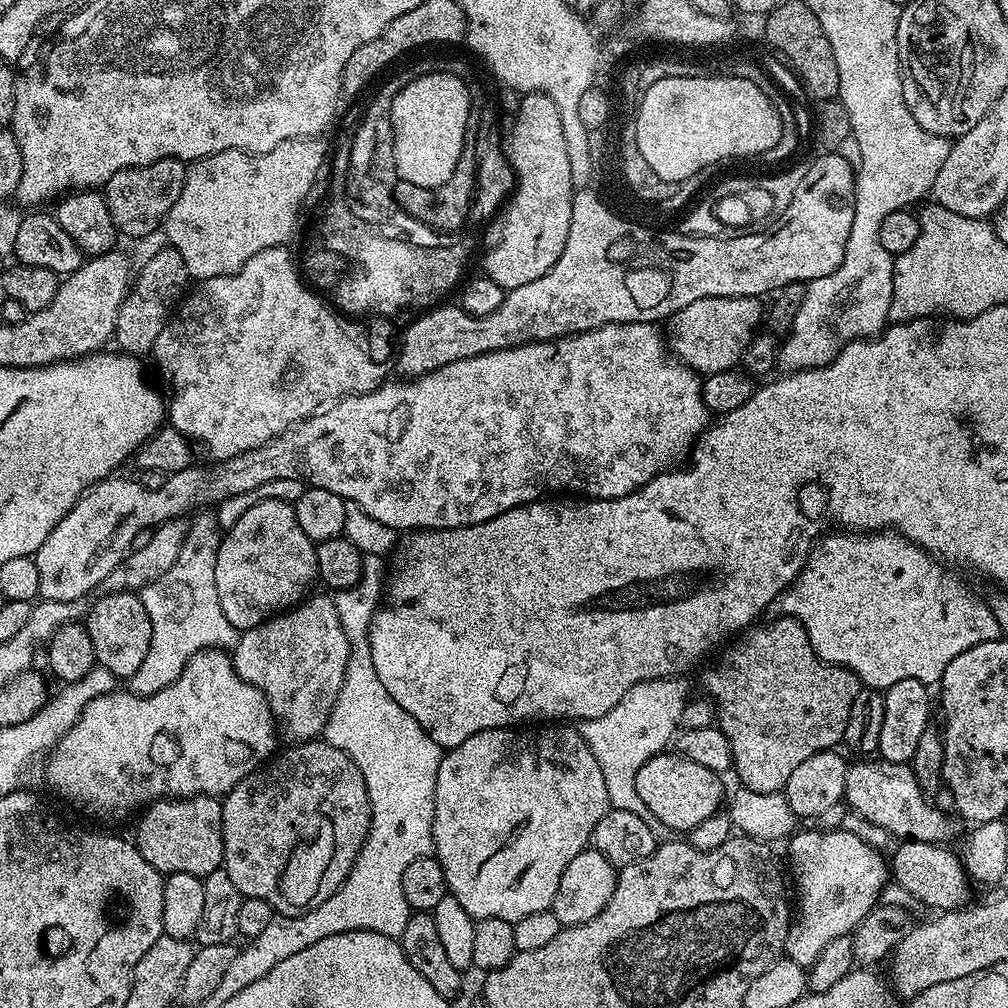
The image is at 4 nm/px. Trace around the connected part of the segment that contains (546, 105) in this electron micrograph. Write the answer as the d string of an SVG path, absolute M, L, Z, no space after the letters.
M529 92L521 95L519 100L520 105L516 108L516 121L512 124L512 133L510 133L509 136L507 133L506 136L506 151L508 160L512 164L513 170L516 172L516 187L499 215L483 229L483 232L485 231L483 275L488 276L494 282L498 282L498 286L502 286L506 290L509 288L517 288L518 286L526 286L526 282L534 282L534 278L542 278L542 274L546 274L550 270L550 266L554 266L554 262L558 262L558 258L566 246L566 238L570 234L572 197L574 195L572 179L570 178L570 162L566 155L566 134L562 134L562 117L558 115L558 106L554 102L554 98L550 98L541 92Z

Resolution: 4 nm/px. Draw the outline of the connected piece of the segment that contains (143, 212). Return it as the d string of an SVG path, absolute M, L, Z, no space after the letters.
M162 158L150 166L127 168L109 178L108 183L103 185L102 195L108 203L117 233L121 237L148 236L155 228L157 231L163 225L170 206L178 202L187 173L185 161Z

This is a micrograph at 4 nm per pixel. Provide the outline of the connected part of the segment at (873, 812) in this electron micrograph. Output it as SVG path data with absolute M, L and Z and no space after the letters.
M860 758L848 768L843 799L864 820L869 820L876 828L889 832L892 836L900 836L904 840L924 840L927 844L948 842L952 836L952 820L940 808L931 804L929 797L918 786L918 778L908 764L895 764L879 758Z

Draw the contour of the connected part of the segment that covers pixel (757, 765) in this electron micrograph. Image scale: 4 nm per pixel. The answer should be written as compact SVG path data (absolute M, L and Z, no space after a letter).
M787 614L779 618L756 626L761 628L753 627L740 638L745 640L737 639L737 644L722 653L720 661L704 676L703 691L715 704L718 727L730 742L734 773L743 787L758 790L758 794L783 792L790 774L806 758L835 749L843 741L851 703L862 689L860 680L849 668L826 664L818 658L799 620Z

